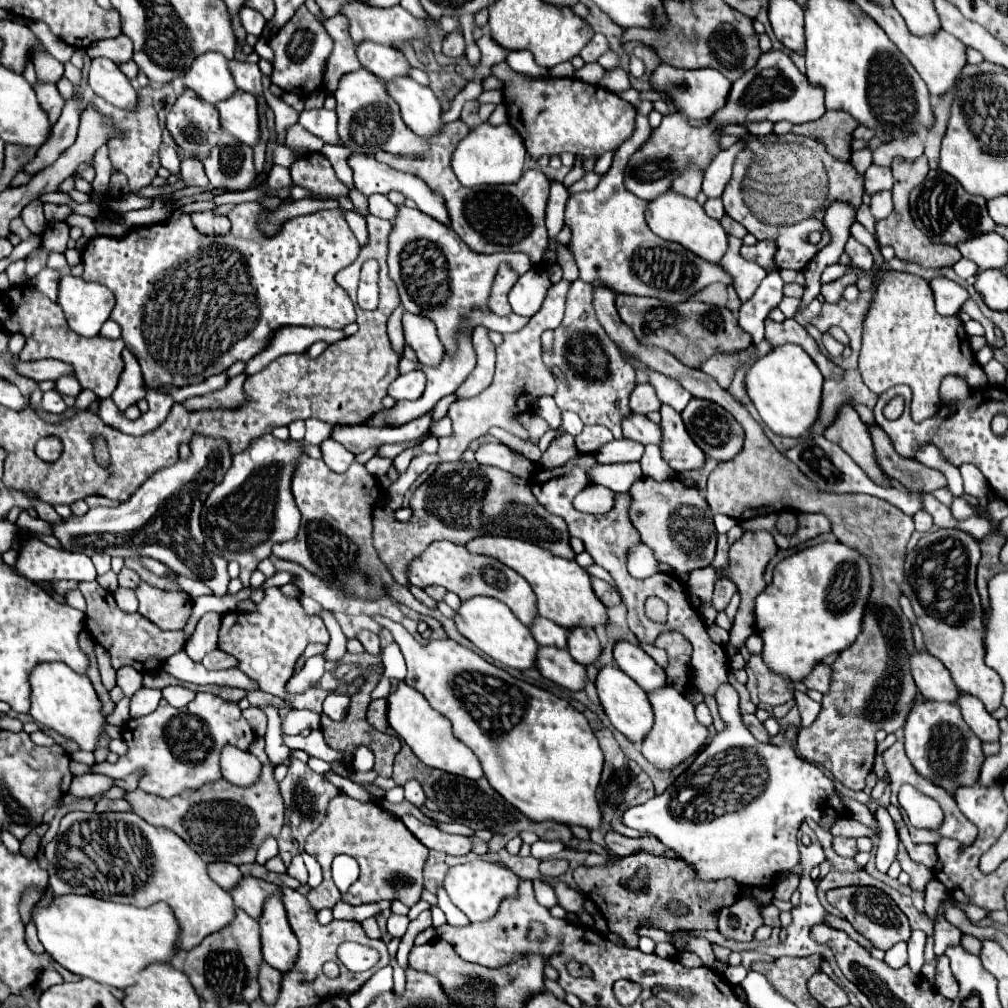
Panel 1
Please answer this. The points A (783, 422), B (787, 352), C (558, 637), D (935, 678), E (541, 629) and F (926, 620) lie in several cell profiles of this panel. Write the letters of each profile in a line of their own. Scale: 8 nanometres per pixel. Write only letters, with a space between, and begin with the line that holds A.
A B
C E
D
F

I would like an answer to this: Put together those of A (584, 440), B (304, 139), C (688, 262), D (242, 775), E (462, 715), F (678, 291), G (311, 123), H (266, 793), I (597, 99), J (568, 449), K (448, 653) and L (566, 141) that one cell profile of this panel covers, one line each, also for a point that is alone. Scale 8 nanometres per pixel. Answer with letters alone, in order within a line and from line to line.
A
B
C F
D
E K
G
H
I L
J

